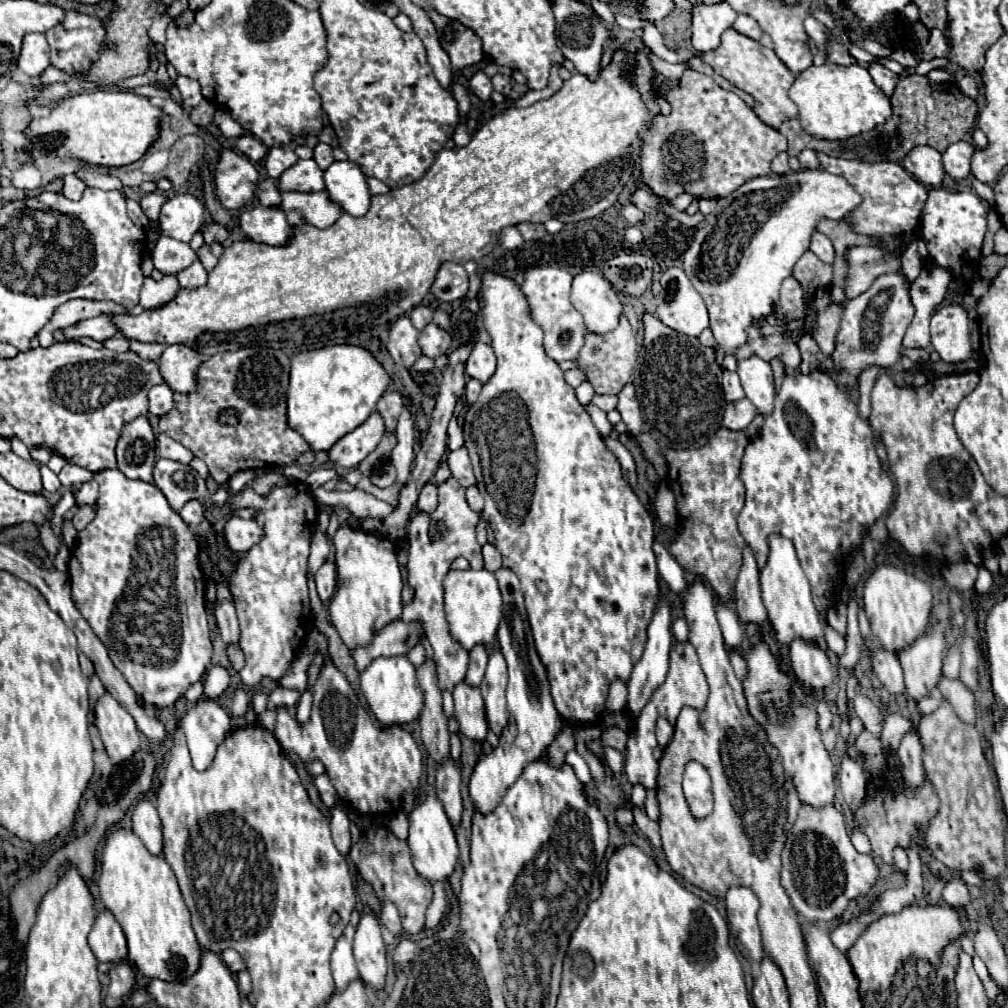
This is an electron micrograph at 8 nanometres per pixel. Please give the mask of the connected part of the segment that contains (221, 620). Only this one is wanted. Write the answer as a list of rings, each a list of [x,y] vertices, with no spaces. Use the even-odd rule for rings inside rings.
[[[223,600],[215,608],[215,618],[217,618],[217,628],[221,632],[221,638],[225,644],[237,642],[239,640],[239,622],[235,614],[235,606],[231,600]]]

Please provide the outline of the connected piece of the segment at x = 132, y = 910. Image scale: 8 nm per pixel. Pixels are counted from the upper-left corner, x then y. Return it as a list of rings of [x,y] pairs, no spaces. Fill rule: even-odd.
[[[117,830],[107,838],[107,844],[105,844],[103,856],[101,856],[99,892],[101,892],[101,900],[103,900],[105,908],[109,912],[113,912],[113,916],[117,918],[117,922],[121,924],[121,928],[127,936],[129,960],[147,978],[181,982],[197,972],[201,946],[197,944],[195,932],[191,928],[191,914],[183,902],[175,874],[173,874],[171,866],[161,856],[149,854],[149,850],[143,846],[143,842],[131,830]]]

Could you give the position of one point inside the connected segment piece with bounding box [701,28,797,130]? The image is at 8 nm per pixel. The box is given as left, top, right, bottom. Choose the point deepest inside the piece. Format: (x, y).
(749, 66)

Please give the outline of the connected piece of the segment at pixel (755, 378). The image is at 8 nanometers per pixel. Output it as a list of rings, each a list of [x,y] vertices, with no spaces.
[[[757,356],[739,362],[739,378],[745,388],[745,396],[757,408],[757,414],[769,416],[773,412],[775,402],[775,386],[773,386],[773,372],[769,362],[763,362]]]

